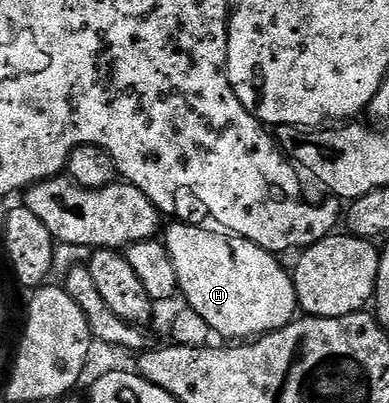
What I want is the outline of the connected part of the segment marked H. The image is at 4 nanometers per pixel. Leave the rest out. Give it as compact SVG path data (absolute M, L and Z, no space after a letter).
M179 222L167 230L165 245L173 260L173 268L177 268L179 294L186 305L209 324L209 328L223 340L254 340L264 334L272 334L274 330L285 328L294 322L299 310L299 297L295 291L295 279L282 266L280 259L270 254L265 248L253 244L244 238L224 232L219 228L206 230L203 226L186 226Z

